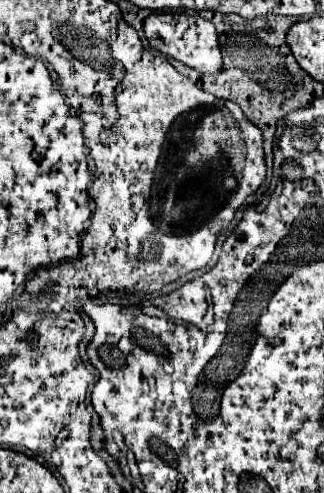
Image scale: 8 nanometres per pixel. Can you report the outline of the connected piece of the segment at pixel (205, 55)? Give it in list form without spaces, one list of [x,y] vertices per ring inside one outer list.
[[[151,12],[143,20],[143,32],[149,44],[159,50],[163,56],[171,56],[187,64],[189,68],[201,72],[201,74],[215,74],[223,68],[221,62],[221,50],[215,26],[205,20],[201,14],[191,12]]]

